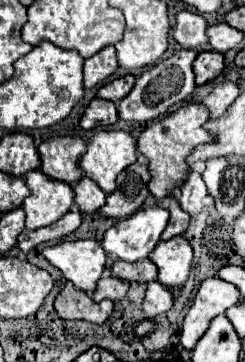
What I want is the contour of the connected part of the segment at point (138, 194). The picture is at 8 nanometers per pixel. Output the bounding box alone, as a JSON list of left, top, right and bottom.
[98,153,150,219]

